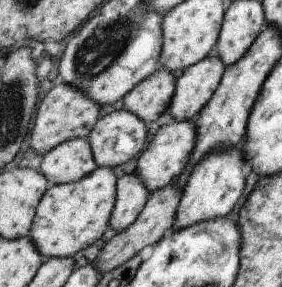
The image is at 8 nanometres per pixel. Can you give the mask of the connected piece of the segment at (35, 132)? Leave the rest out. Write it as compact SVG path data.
M56 81L54 87L46 91L36 105L34 122L32 122L32 128L30 128L29 148L34 151L34 154L42 156L64 141L86 138L90 129L98 120L99 107L85 93Z

